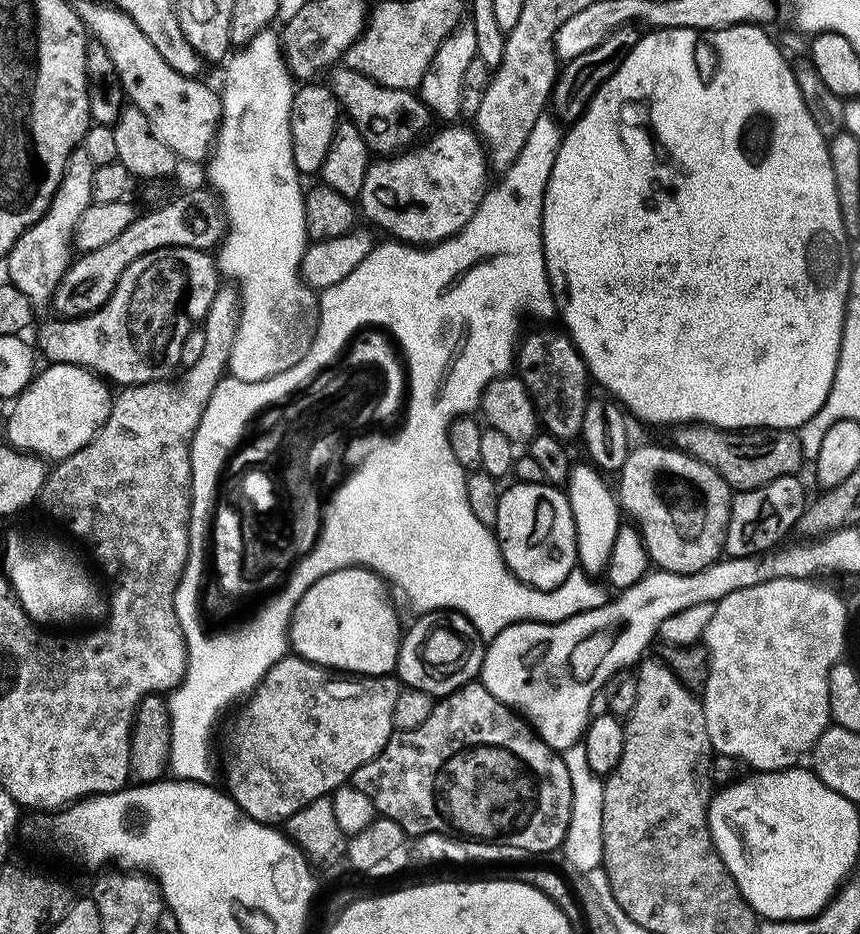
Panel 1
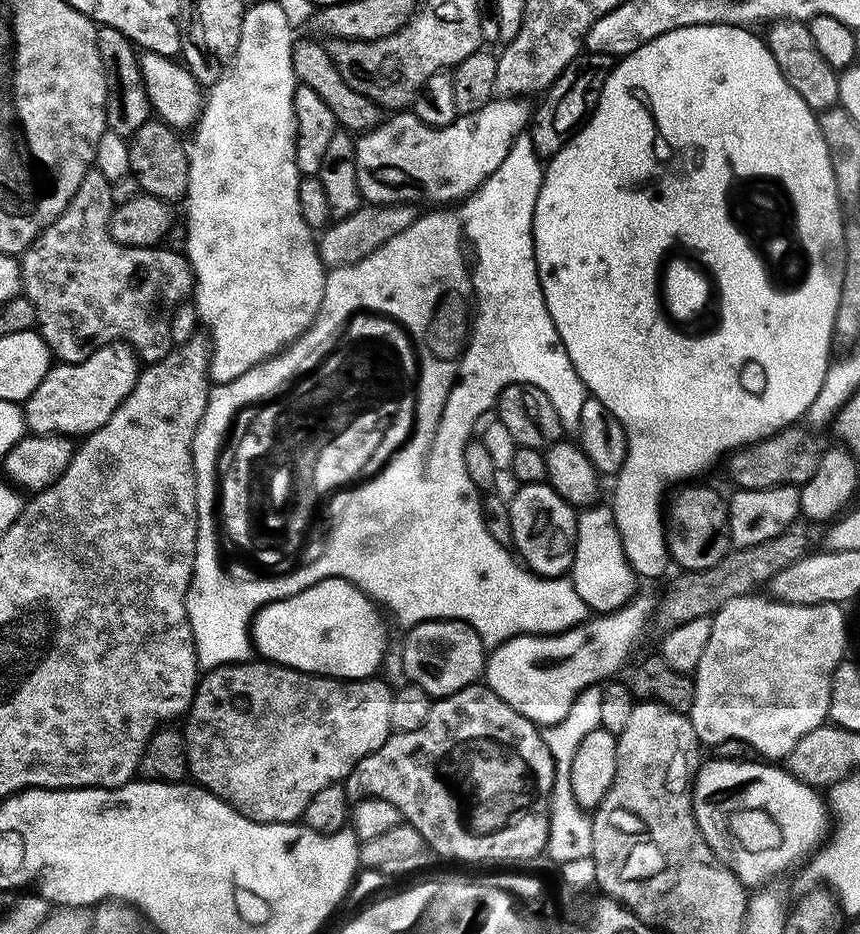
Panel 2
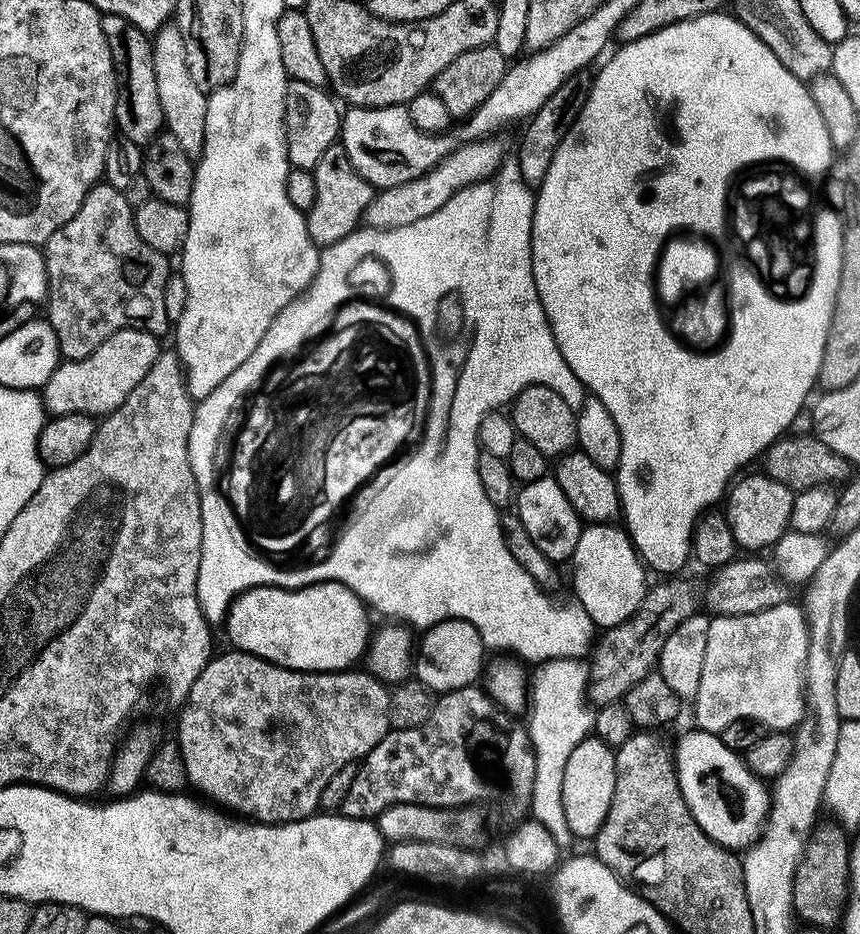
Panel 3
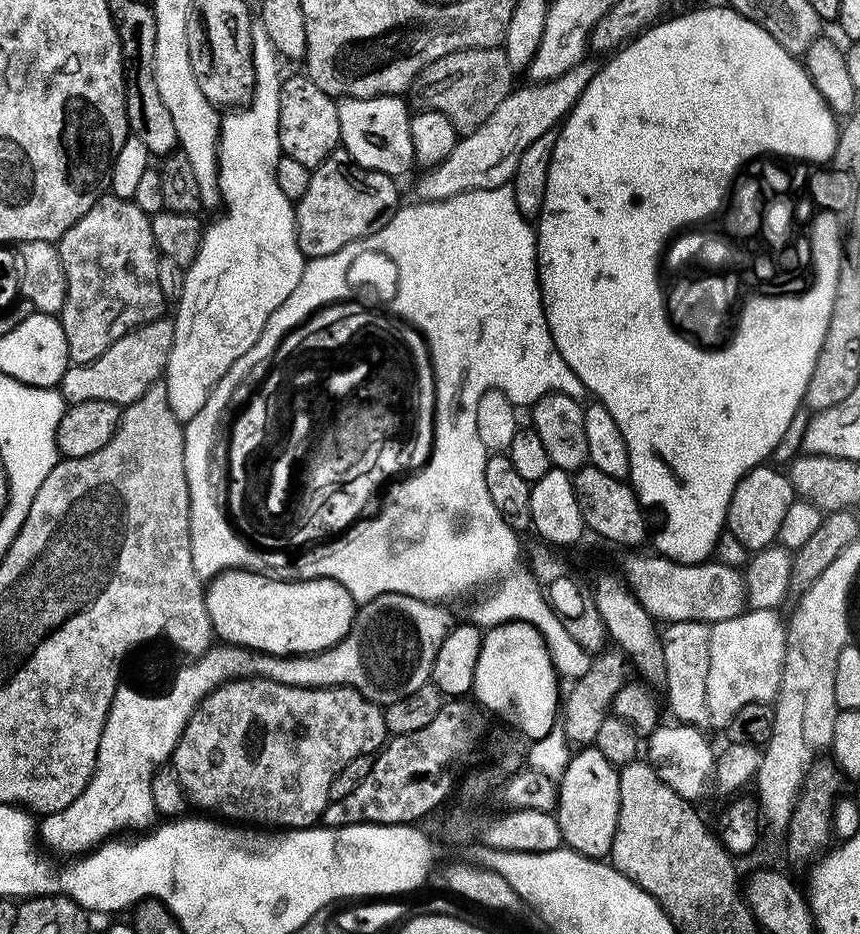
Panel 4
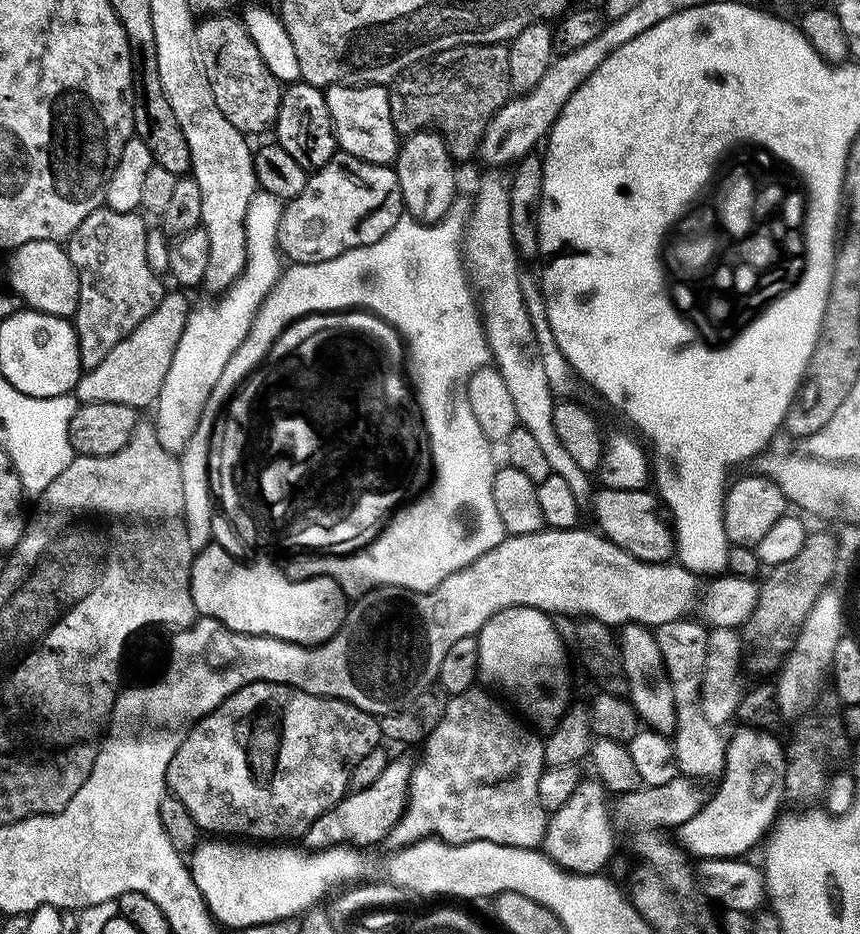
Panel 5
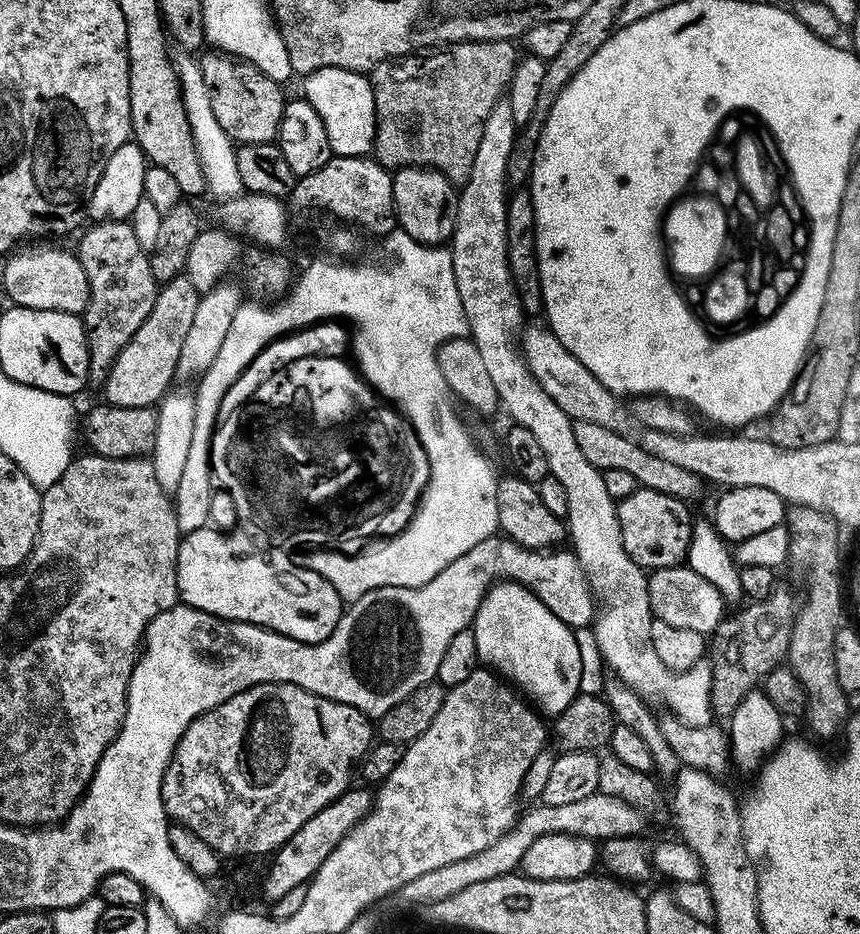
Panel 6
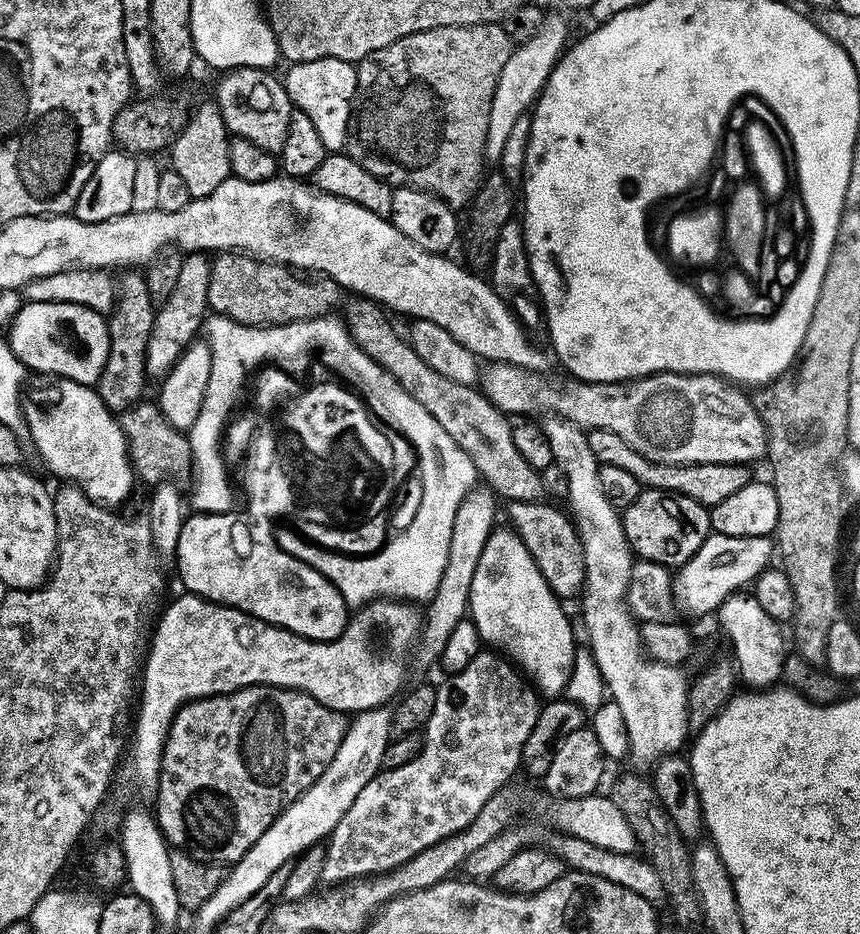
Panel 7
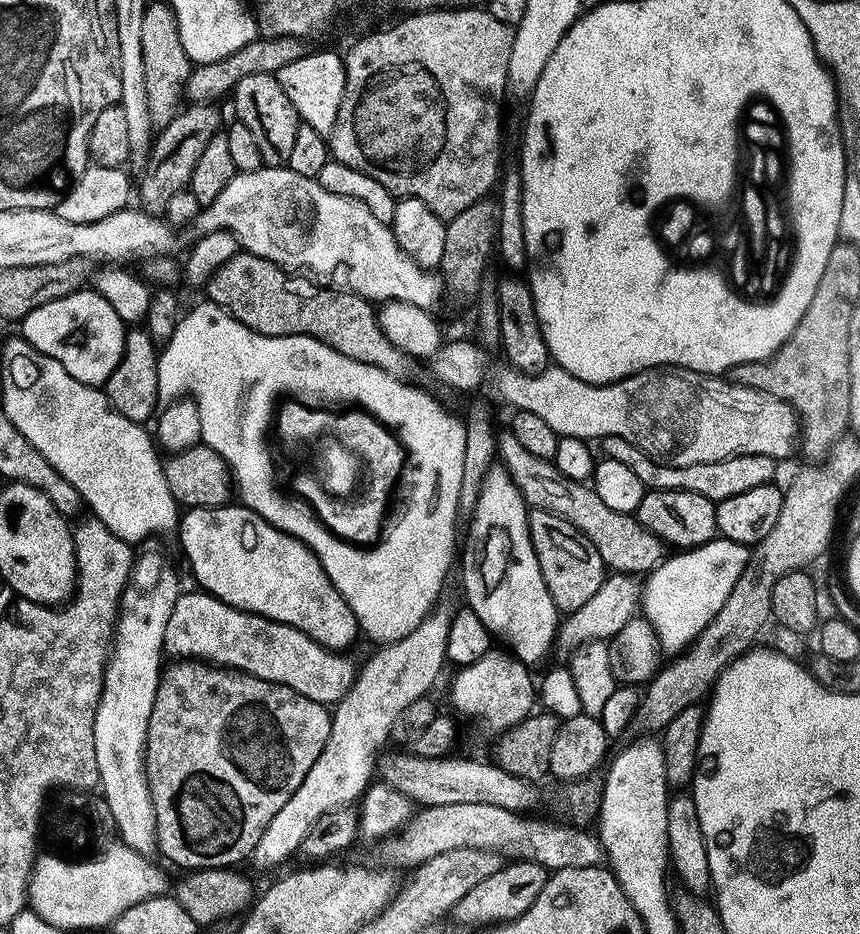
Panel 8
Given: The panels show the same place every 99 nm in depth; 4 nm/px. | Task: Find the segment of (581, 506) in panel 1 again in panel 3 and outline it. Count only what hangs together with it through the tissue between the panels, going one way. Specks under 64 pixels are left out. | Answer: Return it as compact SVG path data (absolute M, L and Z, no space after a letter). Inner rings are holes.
M591 524L583 527L570 565L574 570L575 601L599 629L613 628L633 616L648 589L645 565L632 547L627 533L614 524Z

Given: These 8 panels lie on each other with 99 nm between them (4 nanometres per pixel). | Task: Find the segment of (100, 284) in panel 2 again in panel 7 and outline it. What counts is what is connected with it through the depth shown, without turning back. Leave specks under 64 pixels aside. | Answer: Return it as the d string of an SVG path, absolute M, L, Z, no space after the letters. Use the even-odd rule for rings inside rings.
M124 270L118 276L118 299L114 311L107 317L108 337L112 345L106 358L106 366L98 381L102 402L119 414L134 404L141 403L144 383L150 380L146 370L146 350L154 326L157 305L146 290L143 275L136 270ZM137 272L137 273L136 273Z

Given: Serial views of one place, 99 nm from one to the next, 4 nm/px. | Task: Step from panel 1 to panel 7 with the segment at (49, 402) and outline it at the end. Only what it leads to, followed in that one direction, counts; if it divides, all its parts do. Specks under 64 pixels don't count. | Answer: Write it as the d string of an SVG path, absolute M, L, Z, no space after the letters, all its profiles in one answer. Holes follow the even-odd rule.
M189 252L184 256L182 270L178 273L178 286L174 286L174 291L170 293L170 298L166 298L164 304L159 305L156 309L154 326L150 334L150 342L146 350L146 370L149 377L163 378L168 375L168 371L176 365L176 360L188 349L189 344L197 339L198 333L202 328L202 321L209 311L208 291L210 290L210 274L212 273L212 260L203 252Z

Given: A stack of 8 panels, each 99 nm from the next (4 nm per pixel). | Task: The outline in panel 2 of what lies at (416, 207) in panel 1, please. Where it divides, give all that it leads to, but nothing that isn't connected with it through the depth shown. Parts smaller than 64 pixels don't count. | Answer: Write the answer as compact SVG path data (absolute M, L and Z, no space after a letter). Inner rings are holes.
M493 98L486 106L473 112L457 115L450 126L435 128L413 116L411 111L400 110L389 118L381 119L376 127L355 137L356 169L360 195L370 204L412 204L425 200L428 206L448 206L471 196L498 166L514 146L514 142L529 127L530 104L524 98Z

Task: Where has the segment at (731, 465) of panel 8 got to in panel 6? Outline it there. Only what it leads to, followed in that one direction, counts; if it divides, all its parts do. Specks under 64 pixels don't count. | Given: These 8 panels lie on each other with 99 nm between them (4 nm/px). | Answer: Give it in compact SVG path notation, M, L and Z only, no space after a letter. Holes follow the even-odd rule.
M575 421L574 437L582 455L590 462L591 466L599 468L601 472L606 470L626 470L626 474L634 474L639 487L658 490L662 494L670 494L674 498L685 502L692 499L706 488L705 481L698 474L691 473L685 467L676 466L671 462L665 462L642 450L633 440L618 434L614 430L606 430L606 426L597 426L594 422Z

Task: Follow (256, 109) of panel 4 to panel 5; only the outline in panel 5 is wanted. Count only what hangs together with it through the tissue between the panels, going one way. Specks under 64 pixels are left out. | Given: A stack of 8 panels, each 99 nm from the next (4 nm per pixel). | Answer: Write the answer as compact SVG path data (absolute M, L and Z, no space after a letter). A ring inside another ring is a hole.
M257 191L246 210L244 225L248 257L244 273L229 288L225 288L222 294L217 295L213 304L193 307L188 313L186 330L182 330L182 338L178 338L170 370L166 370L166 382L162 382L162 390L154 405L156 437L168 452L183 453L206 410L206 402L218 378L222 376L222 370L226 368L226 362L246 338L256 311L262 306L268 291L280 279L282 257L276 239L281 211L282 202L274 198L274 194Z

